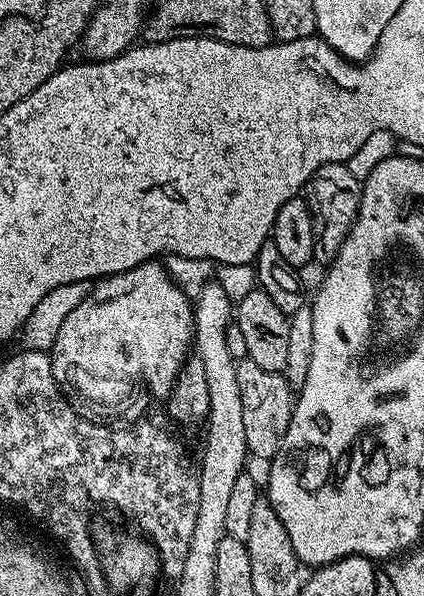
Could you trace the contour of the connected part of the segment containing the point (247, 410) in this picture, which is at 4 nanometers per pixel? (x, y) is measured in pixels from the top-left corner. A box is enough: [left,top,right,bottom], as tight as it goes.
[237,359,294,461]

